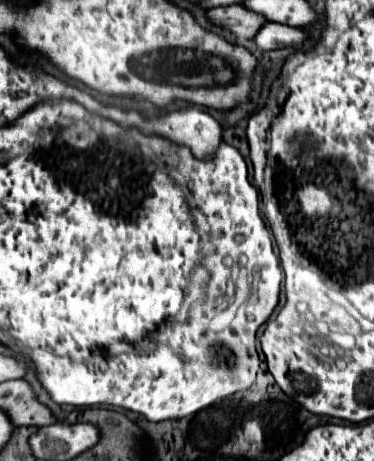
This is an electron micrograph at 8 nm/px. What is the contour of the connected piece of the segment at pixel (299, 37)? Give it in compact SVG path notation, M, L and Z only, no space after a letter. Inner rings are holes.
M266 23L254 37L256 45L264 51L302 45L306 39L308 39L308 33L304 33L304 29L296 29L282 23Z

